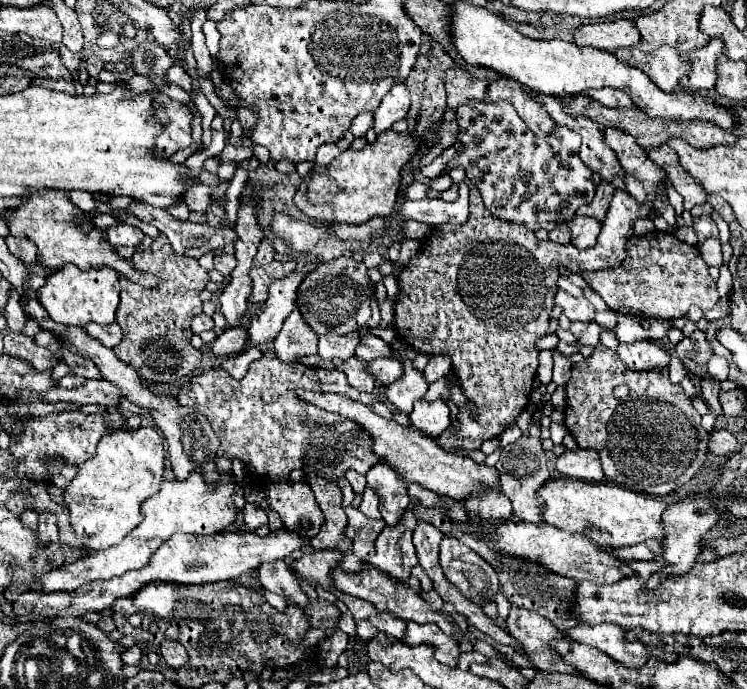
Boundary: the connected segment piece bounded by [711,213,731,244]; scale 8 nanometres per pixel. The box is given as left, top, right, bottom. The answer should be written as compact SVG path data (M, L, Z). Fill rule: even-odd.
M712 213L711 217L718 227L719 240L721 244L728 243L731 236L728 224L723 221L722 217L718 213Z

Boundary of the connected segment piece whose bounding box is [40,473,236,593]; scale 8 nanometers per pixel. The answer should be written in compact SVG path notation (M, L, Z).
M192 473L186 481L164 481L160 485L160 491L154 497L148 497L142 507L140 513L144 517L144 521L132 529L122 543L112 545L106 551L96 551L76 563L70 563L66 567L58 567L52 569L50 575L46 575L40 583L42 591L50 593L50 591L74 591L76 587L80 587L86 581L92 579L110 579L110 577L118 577L126 571L132 569L142 569L152 553L170 539L170 535L174 533L192 533L192 535L214 535L224 531L234 519L236 519L236 505L234 505L234 489L236 489L236 481L234 475L220 475L220 481L216 485L208 485L204 481L204 477L200 473Z

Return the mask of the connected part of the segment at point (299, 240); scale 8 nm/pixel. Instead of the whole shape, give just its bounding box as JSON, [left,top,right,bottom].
[272,213,328,251]

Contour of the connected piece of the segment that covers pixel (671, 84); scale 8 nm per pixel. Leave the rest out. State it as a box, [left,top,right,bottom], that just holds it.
[612,45,690,93]

